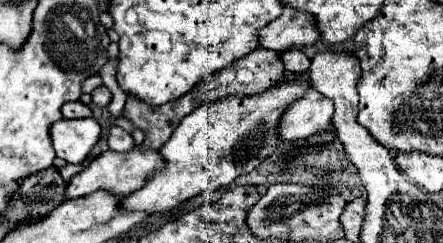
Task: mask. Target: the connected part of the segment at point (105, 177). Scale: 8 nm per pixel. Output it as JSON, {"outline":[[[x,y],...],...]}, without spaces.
{"outline":[[[137,146],[129,152],[113,152],[113,150],[107,150],[107,152],[101,152],[99,156],[95,156],[79,174],[75,174],[69,182],[67,182],[67,188],[65,188],[65,200],[73,200],[73,198],[81,198],[81,196],[87,196],[91,192],[97,192],[97,190],[107,190],[115,196],[127,196],[131,192],[135,192],[137,188],[141,188],[145,184],[145,178],[149,176],[149,172],[155,172],[155,170],[161,170],[161,156],[157,150],[149,150],[149,148],[143,148],[143,146]]]}

